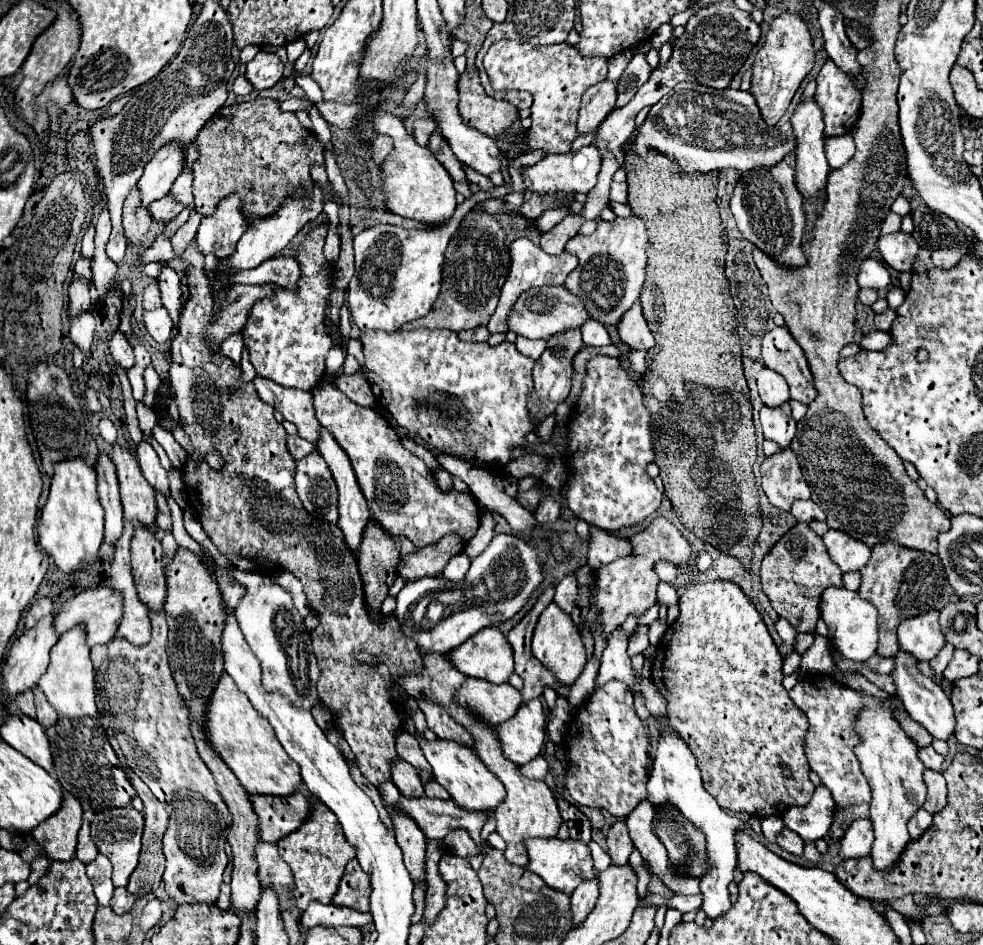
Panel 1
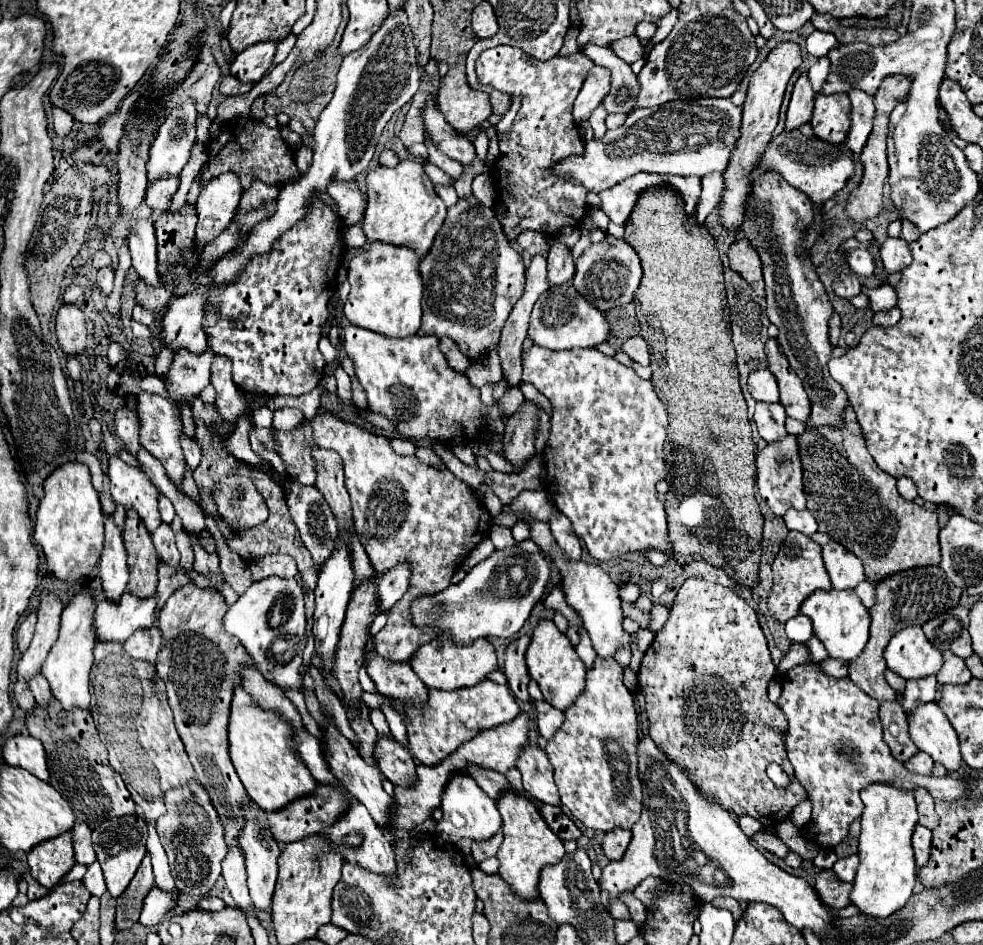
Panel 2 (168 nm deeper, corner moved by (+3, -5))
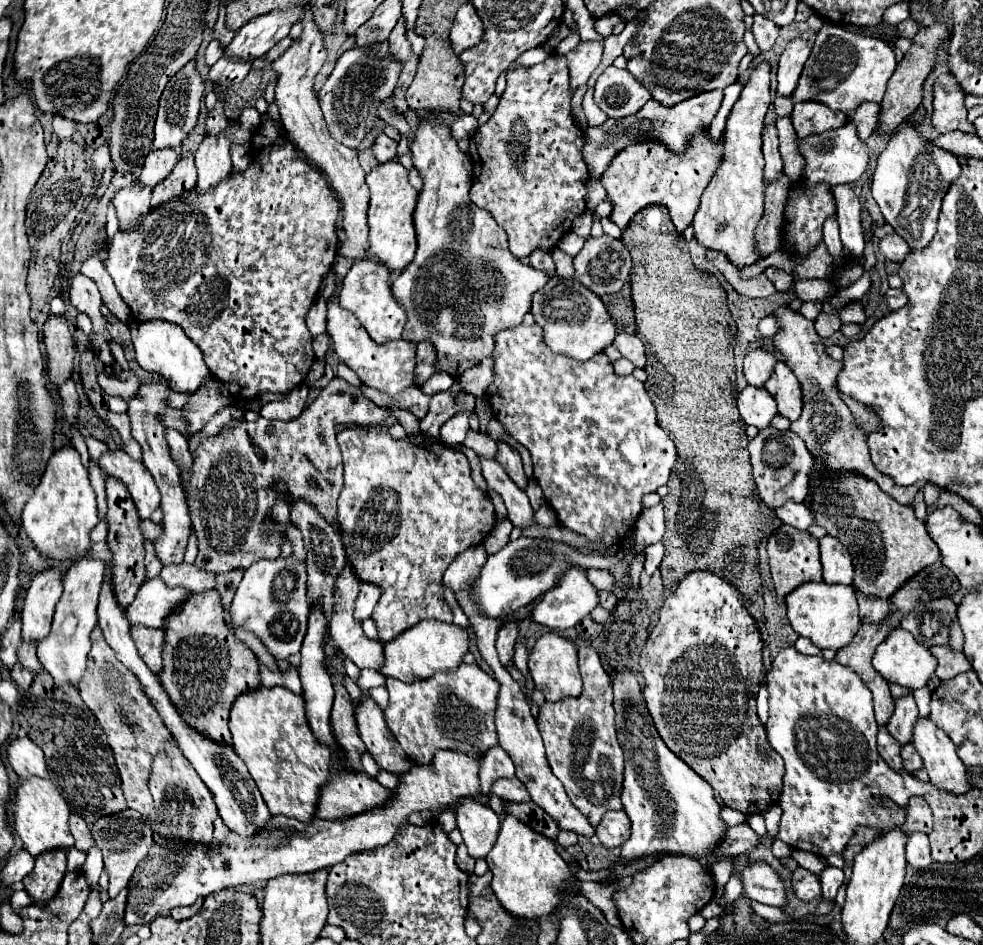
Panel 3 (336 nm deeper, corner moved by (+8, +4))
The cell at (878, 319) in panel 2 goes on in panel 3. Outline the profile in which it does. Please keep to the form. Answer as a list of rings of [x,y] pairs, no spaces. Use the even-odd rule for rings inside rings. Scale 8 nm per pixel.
[[[888,289],[888,291],[886,291],[886,303],[888,303],[888,307],[890,307],[892,311],[904,307],[906,301],[908,301],[908,297],[906,297],[906,293],[904,293],[902,289]]]

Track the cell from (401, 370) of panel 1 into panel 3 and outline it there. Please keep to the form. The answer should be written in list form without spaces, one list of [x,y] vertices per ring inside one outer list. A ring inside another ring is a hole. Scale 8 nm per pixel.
[[[328,299],[328,311],[326,311],[326,331],[332,339],[332,349],[336,355],[346,363],[360,381],[368,387],[374,387],[378,391],[396,395],[408,387],[414,385],[414,367],[416,367],[416,343],[398,339],[388,341],[384,345],[378,345],[370,339],[366,329],[360,325],[360,321],[346,309],[340,307],[338,299]]]

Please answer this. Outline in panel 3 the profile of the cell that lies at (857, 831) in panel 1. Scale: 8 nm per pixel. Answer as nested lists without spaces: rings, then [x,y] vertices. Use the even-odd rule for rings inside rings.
[[[826,867],[820,875],[820,885],[822,885],[822,899],[834,903],[838,887],[844,883],[844,873],[838,867]]]

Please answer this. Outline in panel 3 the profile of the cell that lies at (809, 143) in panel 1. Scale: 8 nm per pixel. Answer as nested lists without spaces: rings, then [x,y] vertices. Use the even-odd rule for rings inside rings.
[[[792,39],[786,45],[786,49],[780,55],[778,71],[776,71],[776,75],[778,75],[776,77],[778,79],[776,93],[778,95],[782,95],[782,97],[790,97],[792,95],[808,55],[810,55],[810,47],[808,47],[808,43],[804,39]]]

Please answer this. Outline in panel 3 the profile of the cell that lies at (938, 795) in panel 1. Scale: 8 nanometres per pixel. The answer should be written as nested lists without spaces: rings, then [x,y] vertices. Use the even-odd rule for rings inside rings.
[[[912,797],[908,805],[908,817],[904,821],[904,829],[908,829],[908,835],[916,831],[920,833],[932,831],[932,811],[924,801],[924,797]]]

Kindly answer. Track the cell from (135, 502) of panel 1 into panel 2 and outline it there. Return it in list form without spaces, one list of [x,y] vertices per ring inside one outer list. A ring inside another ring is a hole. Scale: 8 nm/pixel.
[[[117,454],[109,456],[109,478],[111,478],[111,494],[115,504],[125,510],[137,510],[145,528],[149,532],[157,530],[161,524],[157,494],[159,490],[147,478],[141,468],[125,464]]]

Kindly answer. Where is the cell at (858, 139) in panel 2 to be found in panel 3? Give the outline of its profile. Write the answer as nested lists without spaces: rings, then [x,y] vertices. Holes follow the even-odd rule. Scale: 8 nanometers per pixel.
[[[862,103],[854,117],[852,117],[852,123],[856,123],[858,127],[858,137],[862,141],[866,141],[870,135],[874,135],[880,127],[880,121],[878,121],[878,113],[880,113],[880,105],[878,103]]]

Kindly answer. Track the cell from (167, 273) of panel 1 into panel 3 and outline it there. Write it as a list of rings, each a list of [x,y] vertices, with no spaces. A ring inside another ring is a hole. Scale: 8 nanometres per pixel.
[[[138,181],[122,187],[116,195],[114,195],[114,207],[120,219],[120,227],[124,227],[126,231],[136,227],[136,221],[140,219],[140,215],[150,211],[150,191],[146,185],[140,185]]]

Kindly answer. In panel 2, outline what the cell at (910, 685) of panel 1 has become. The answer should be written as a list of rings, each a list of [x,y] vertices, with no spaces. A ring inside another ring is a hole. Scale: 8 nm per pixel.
[[[925,702],[909,714],[909,734],[921,752],[927,752],[935,762],[941,762],[947,770],[957,770],[961,764],[959,740],[953,726],[937,702]]]

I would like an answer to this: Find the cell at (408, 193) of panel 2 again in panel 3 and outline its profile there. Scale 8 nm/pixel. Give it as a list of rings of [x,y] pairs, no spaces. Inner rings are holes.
[[[388,161],[374,167],[366,175],[370,189],[368,225],[370,225],[370,255],[382,261],[392,273],[402,273],[416,253],[416,231],[412,227],[412,213],[416,207],[418,191],[408,183],[408,171],[398,161]]]

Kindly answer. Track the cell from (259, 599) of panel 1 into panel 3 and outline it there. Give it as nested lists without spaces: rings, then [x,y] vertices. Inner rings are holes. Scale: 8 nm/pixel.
[[[294,555],[252,563],[244,571],[230,611],[234,623],[258,635],[276,659],[286,659],[288,655],[300,651],[308,627],[306,563]]]

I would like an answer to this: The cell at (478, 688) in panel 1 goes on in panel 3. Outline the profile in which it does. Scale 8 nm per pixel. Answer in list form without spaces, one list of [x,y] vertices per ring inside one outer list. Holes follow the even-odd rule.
[[[460,663],[460,669],[454,669],[452,673],[440,671],[414,683],[404,683],[398,679],[386,681],[390,705],[384,711],[384,719],[412,763],[432,765],[432,757],[440,749],[482,757],[488,749],[498,745],[494,711],[500,685],[478,665]]]

